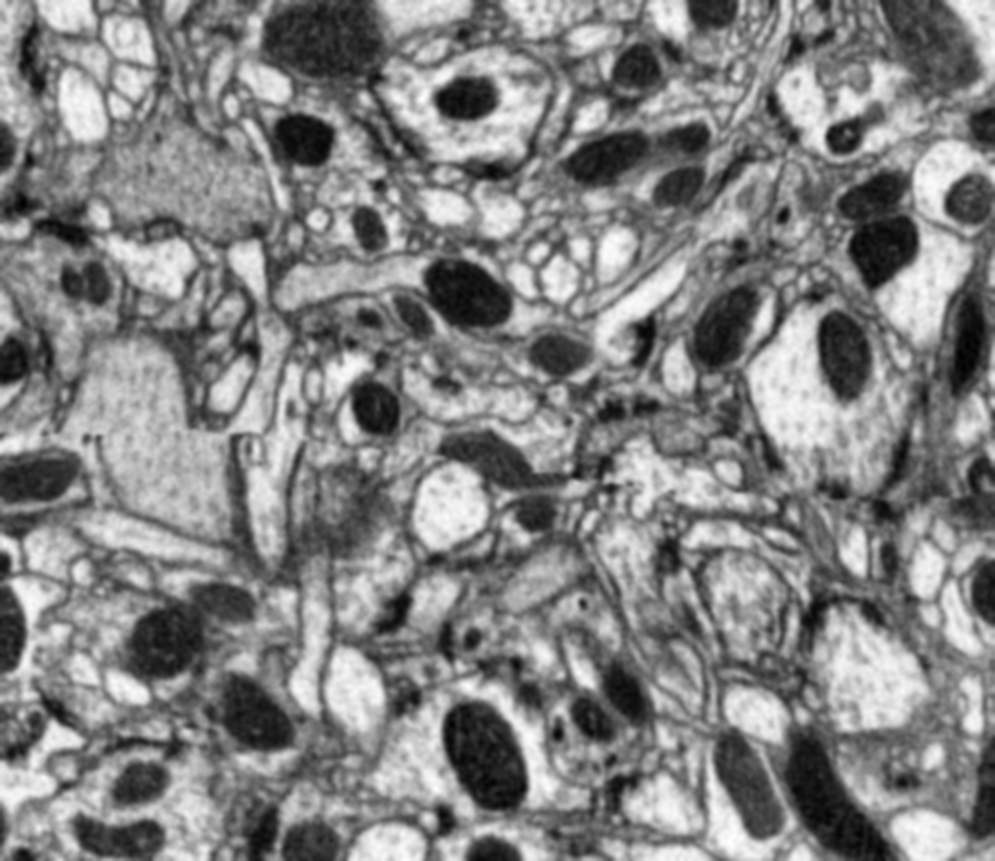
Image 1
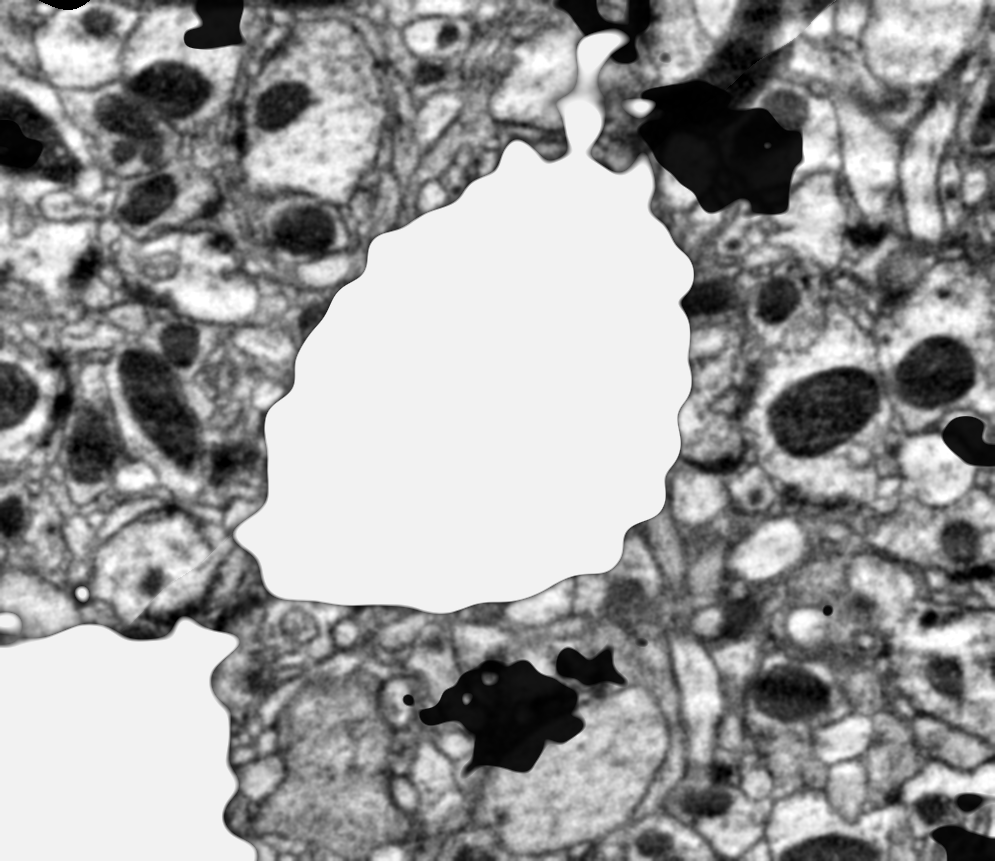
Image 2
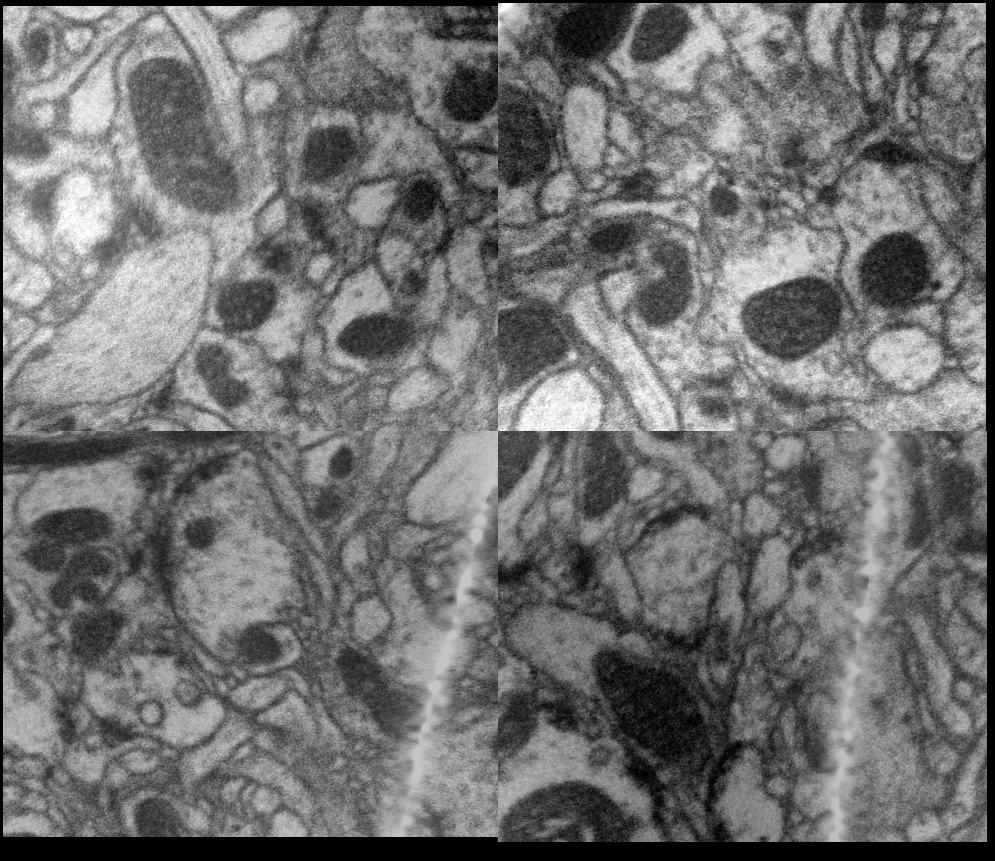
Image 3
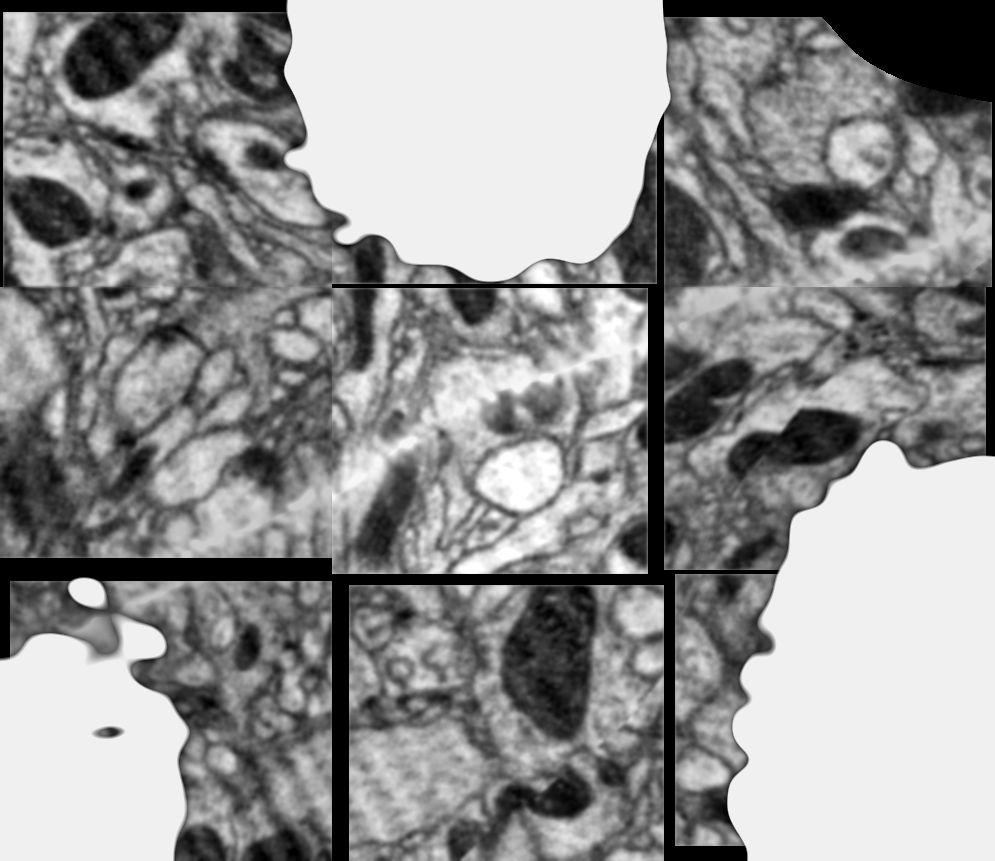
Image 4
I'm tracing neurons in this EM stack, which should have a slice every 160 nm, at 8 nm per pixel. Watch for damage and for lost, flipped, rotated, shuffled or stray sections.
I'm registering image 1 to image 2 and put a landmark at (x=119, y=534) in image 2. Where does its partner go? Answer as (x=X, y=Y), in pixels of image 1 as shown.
(x=540, y=85)

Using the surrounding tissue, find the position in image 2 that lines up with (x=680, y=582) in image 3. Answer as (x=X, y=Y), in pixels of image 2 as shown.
(x=152, y=573)

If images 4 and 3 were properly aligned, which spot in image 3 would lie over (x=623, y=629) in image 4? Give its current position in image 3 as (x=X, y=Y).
(x=228, y=71)

